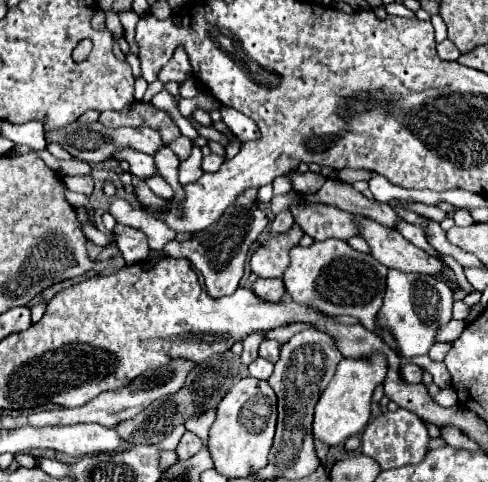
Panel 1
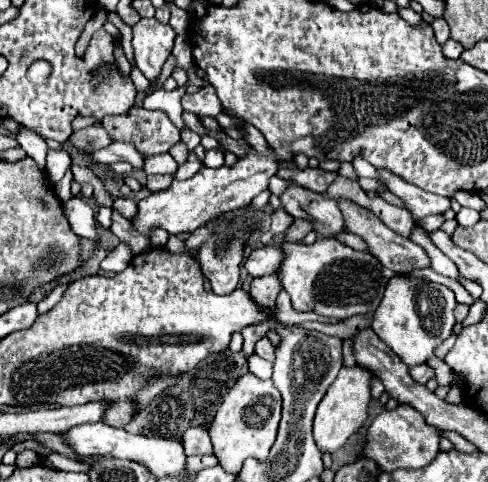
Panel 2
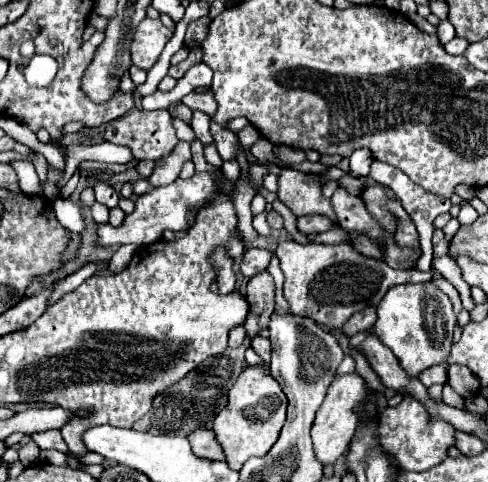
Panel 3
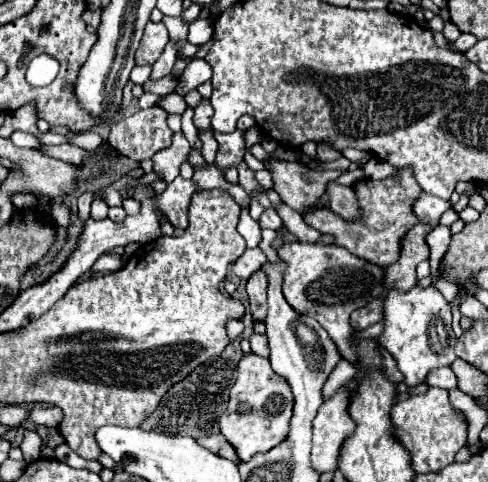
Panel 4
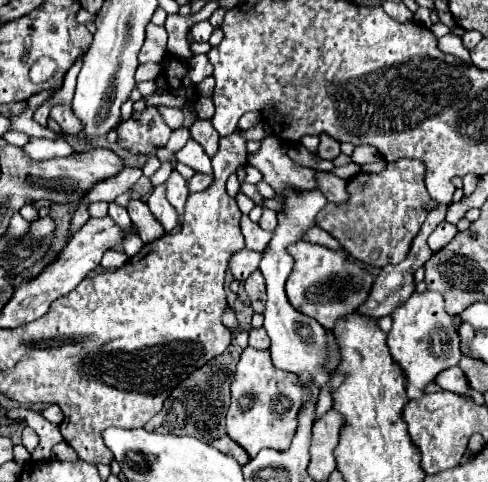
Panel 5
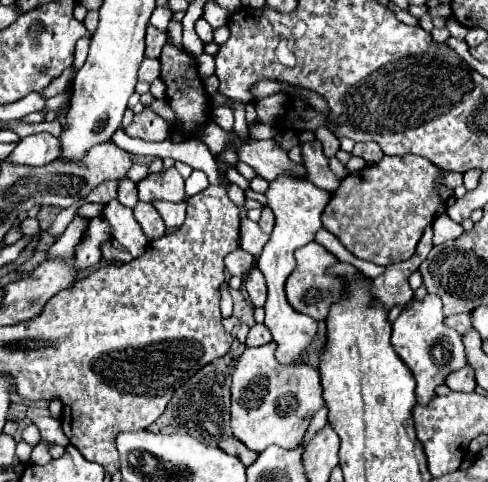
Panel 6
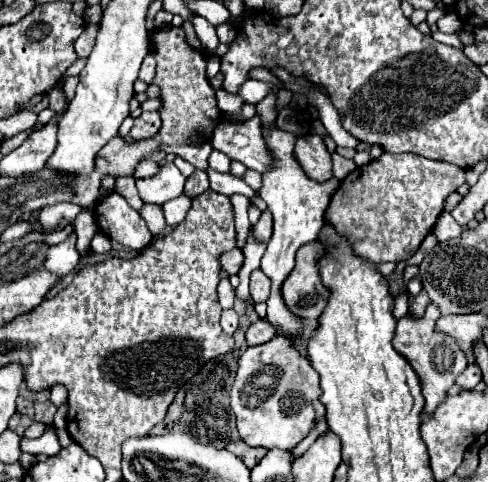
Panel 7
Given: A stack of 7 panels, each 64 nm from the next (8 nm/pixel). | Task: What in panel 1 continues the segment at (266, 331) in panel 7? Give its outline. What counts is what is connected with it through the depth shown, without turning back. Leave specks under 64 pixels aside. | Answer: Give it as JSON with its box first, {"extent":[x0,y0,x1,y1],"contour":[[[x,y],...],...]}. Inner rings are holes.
{"extent":[260,340,280,362],"contour":[[[264,340],[260,344],[260,356],[270,360],[270,362],[276,362],[278,360],[278,354],[280,354],[280,344],[276,340]]]}

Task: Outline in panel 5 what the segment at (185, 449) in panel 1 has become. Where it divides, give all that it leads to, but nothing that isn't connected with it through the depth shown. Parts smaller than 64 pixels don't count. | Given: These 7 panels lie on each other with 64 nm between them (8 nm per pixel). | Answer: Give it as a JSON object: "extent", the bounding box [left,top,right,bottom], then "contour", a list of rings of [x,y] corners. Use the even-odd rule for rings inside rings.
{"extent":[210,436,250,466],"contour":[[[222,436],[222,438],[216,438],[216,440],[212,440],[210,442],[210,446],[214,446],[216,450],[220,450],[222,454],[228,454],[228,456],[232,456],[232,458],[236,458],[238,460],[238,464],[240,466],[244,466],[250,458],[248,458],[248,454],[232,440],[232,438],[228,438],[228,436]]]}

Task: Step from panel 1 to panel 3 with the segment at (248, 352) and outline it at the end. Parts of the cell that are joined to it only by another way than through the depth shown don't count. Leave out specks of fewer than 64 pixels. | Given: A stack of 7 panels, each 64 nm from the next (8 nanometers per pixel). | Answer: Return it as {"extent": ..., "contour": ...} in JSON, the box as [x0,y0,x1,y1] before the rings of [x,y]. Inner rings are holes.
{"extent":[244,272,274,340],"contour":[[[260,272],[250,278],[248,290],[246,290],[248,304],[252,308],[244,328],[246,336],[252,340],[260,334],[260,330],[268,328],[270,316],[274,314],[274,280],[268,272]]]}

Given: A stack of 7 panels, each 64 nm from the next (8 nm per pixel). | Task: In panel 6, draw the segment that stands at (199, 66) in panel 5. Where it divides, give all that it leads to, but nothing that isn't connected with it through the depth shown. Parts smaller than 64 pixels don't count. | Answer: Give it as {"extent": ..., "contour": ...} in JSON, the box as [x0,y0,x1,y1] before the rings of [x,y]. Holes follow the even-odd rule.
{"extent":[196,54,214,78],"contour":[[[200,54],[196,58],[196,70],[198,70],[200,78],[208,78],[210,72],[214,72],[214,58],[210,54]]]}

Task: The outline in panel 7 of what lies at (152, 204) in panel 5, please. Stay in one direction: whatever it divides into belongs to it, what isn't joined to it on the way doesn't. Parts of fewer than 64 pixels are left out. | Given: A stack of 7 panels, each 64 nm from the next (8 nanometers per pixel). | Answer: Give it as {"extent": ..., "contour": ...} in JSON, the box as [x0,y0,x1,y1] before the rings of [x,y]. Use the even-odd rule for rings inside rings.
{"extent":[162,196,190,226],"contour":[[[180,196],[176,200],[168,200],[168,202],[162,204],[162,210],[164,210],[166,224],[168,226],[176,226],[186,218],[186,212],[190,210],[190,198]]]}

